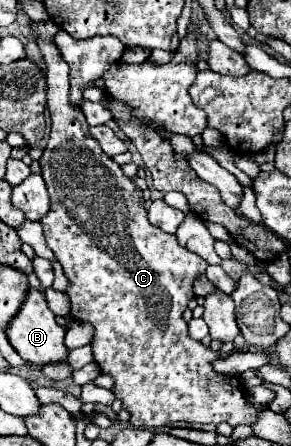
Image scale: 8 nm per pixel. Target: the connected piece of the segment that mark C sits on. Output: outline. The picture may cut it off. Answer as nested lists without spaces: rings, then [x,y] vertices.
[[[39,22],[39,26],[33,26],[33,30],[47,62],[47,104],[51,112],[51,134],[39,160],[41,176],[51,198],[51,210],[41,220],[41,224],[47,246],[53,250],[57,262],[63,266],[63,272],[71,282],[67,288],[67,296],[71,300],[71,318],[95,326],[95,336],[91,342],[95,362],[99,364],[101,372],[115,378],[113,394],[131,412],[129,422],[137,428],[159,428],[177,420],[203,424],[227,422],[231,426],[253,424],[259,406],[247,404],[245,388],[241,386],[239,378],[211,372],[211,362],[221,354],[189,338],[187,322],[181,316],[193,296],[193,282],[201,276],[201,272],[205,272],[207,262],[179,246],[175,234],[167,234],[149,224],[141,190],[121,172],[119,164],[109,158],[101,150],[99,142],[89,134],[89,124],[83,110],[69,104],[69,66],[53,42],[47,40],[59,28],[53,22]]]

